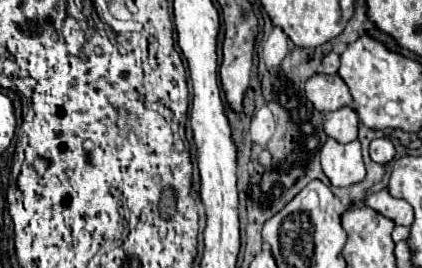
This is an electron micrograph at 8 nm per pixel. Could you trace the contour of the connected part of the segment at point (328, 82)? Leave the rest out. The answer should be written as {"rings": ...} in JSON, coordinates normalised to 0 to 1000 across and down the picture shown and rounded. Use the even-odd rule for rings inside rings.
{"rings":[[[799,276],[737,284],[723,313],[723,343],[727,343],[727,366],[742,381],[742,396],[756,418],[803,410],[813,396],[832,396],[832,381],[836,381],[822,313]]]}

